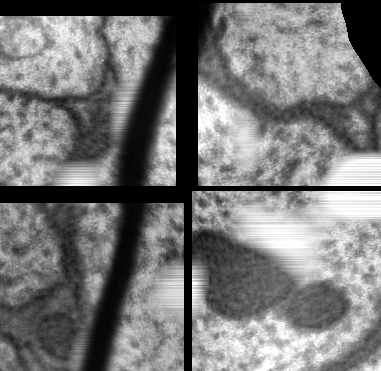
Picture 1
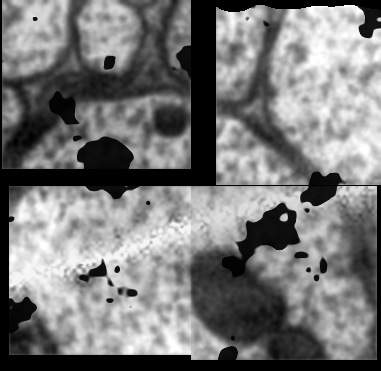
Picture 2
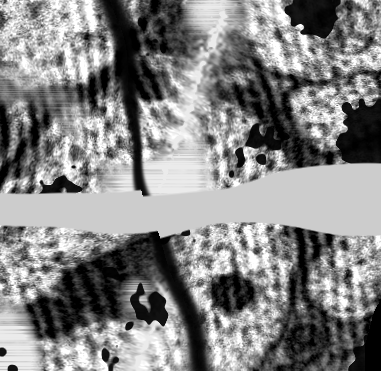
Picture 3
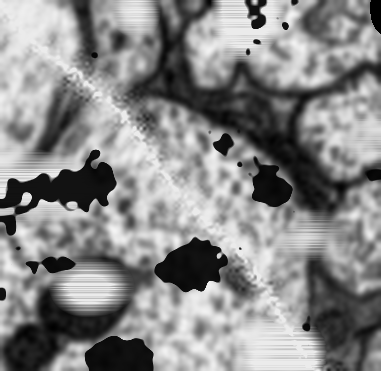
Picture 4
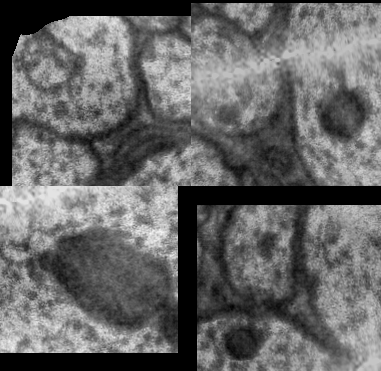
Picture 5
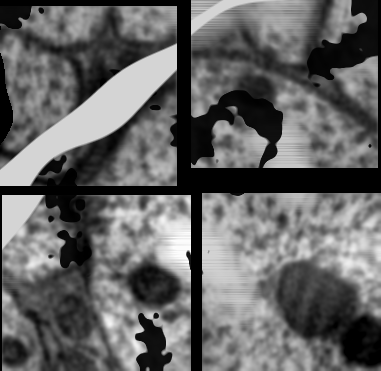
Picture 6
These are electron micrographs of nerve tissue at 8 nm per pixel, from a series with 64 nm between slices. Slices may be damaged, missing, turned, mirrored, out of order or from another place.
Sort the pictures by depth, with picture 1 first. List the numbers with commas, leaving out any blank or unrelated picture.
1, 6, 3, 4, 5, 2

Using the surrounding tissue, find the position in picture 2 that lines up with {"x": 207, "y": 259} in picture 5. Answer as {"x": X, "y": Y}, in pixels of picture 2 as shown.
{"x": 148, "y": 41}

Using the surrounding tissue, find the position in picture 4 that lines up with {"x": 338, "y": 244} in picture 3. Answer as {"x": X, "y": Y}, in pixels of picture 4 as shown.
{"x": 348, "y": 198}

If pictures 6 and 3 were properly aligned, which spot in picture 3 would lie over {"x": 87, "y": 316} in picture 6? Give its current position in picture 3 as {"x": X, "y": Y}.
{"x": 287, "y": 336}

